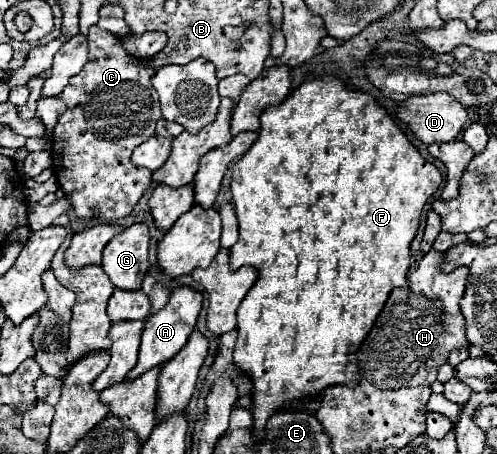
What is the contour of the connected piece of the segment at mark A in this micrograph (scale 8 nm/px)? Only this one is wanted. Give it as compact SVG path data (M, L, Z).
M187 285L175 287L173 293L169 295L167 305L163 309L155 311L153 315L149 315L149 319L145 321L141 349L139 349L139 361L129 371L127 379L135 379L135 377L143 375L145 371L149 371L153 365L163 365L165 361L169 361L173 357L173 353L177 353L187 343L187 337L197 323L197 315L201 311L201 305L203 305L203 295L199 291L195 291L193 287L187 287Z

